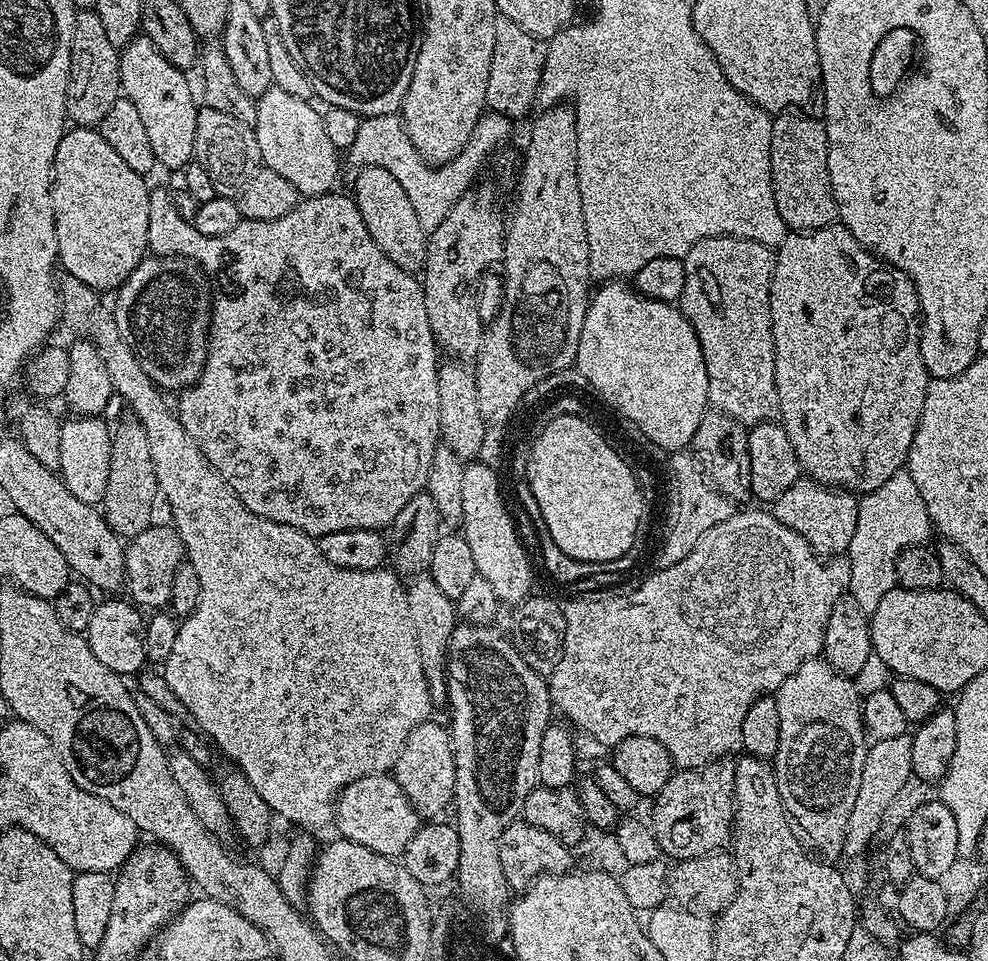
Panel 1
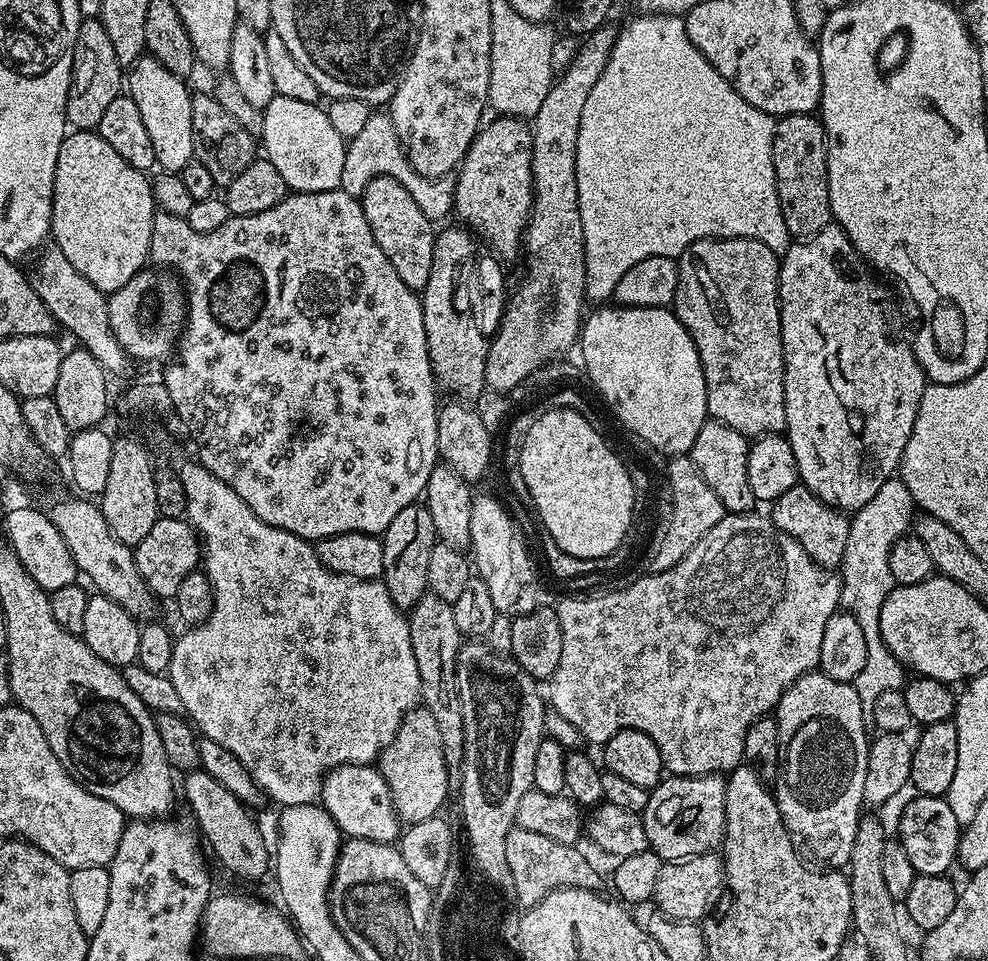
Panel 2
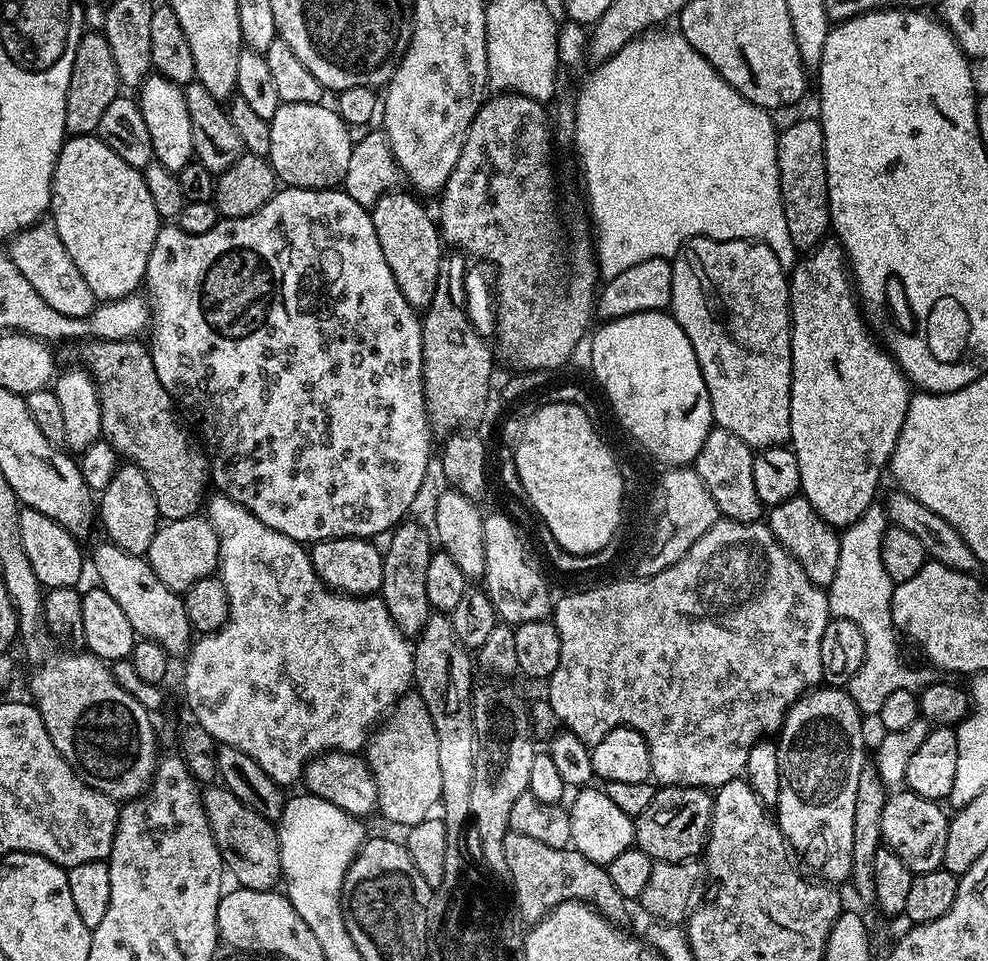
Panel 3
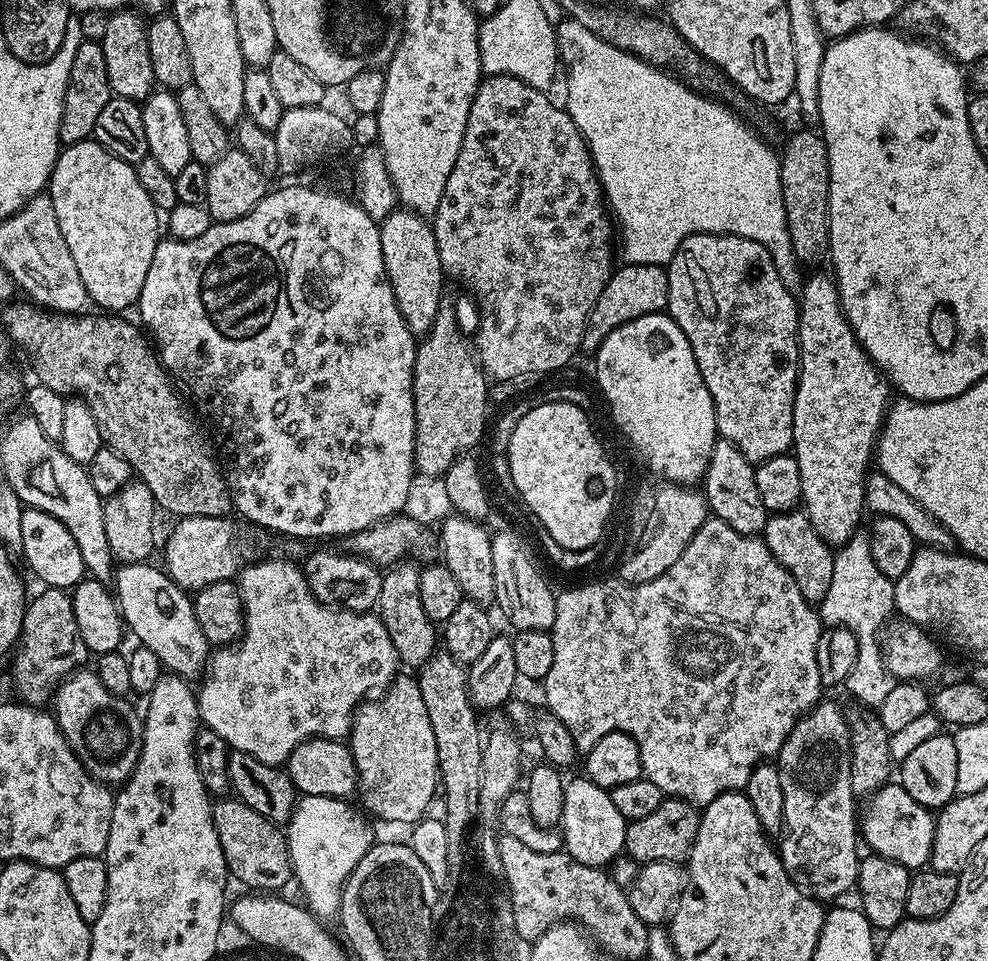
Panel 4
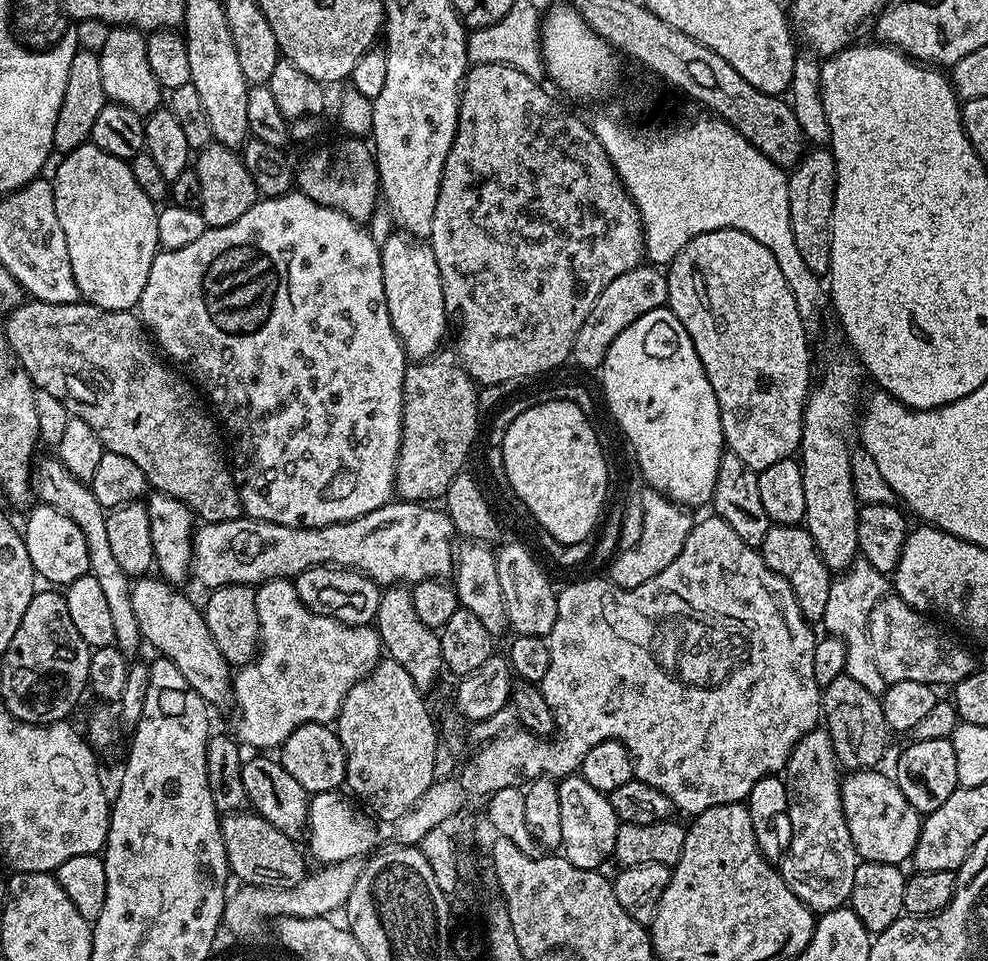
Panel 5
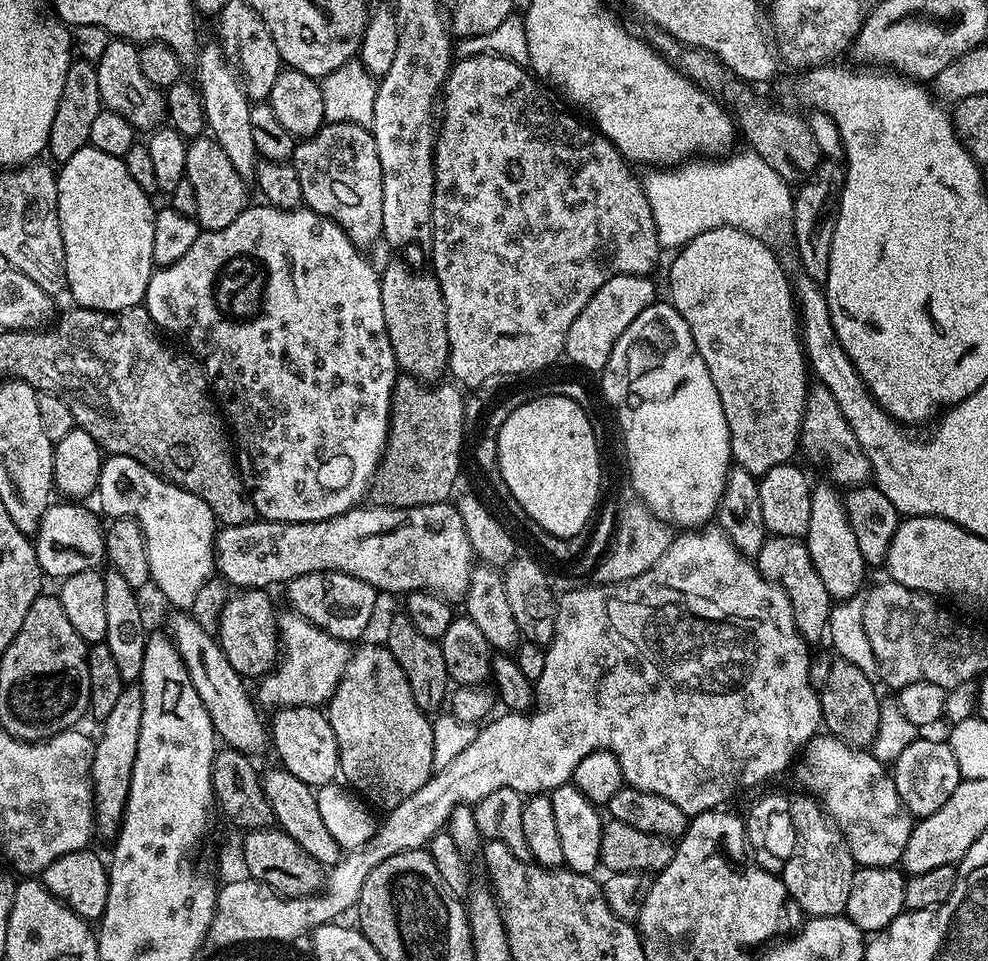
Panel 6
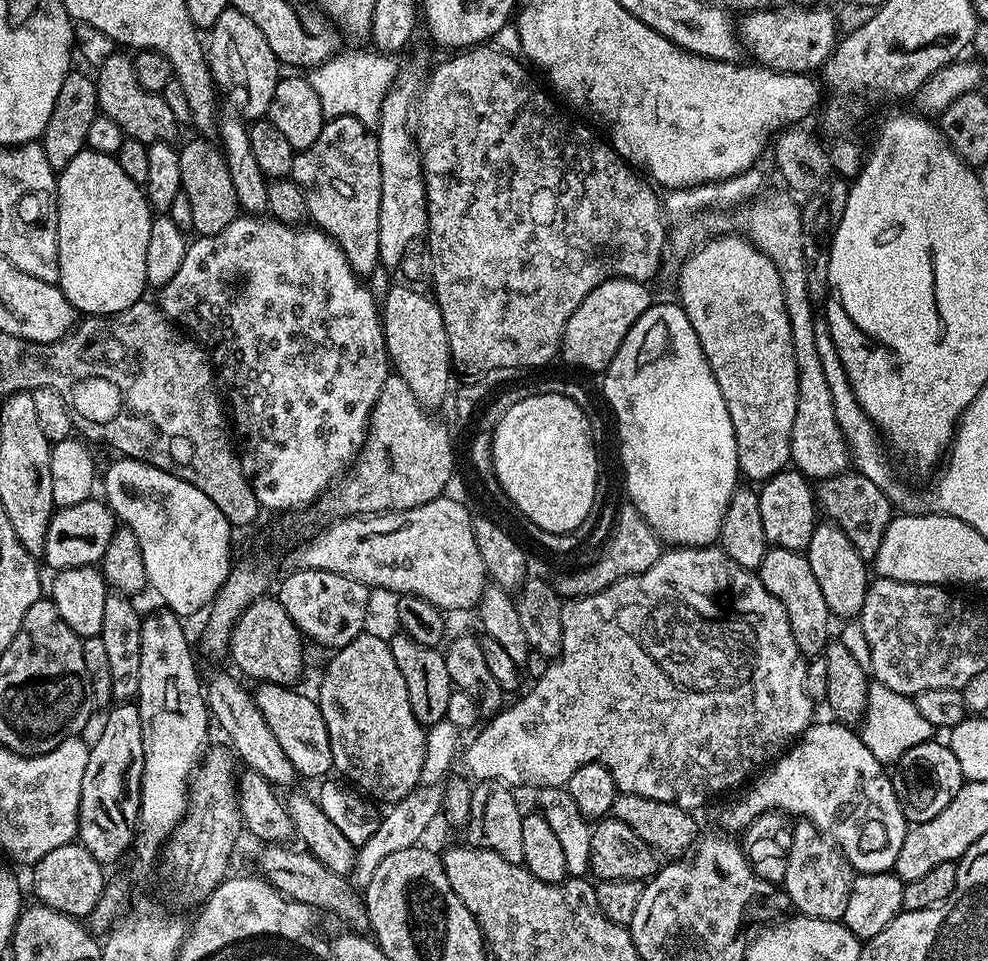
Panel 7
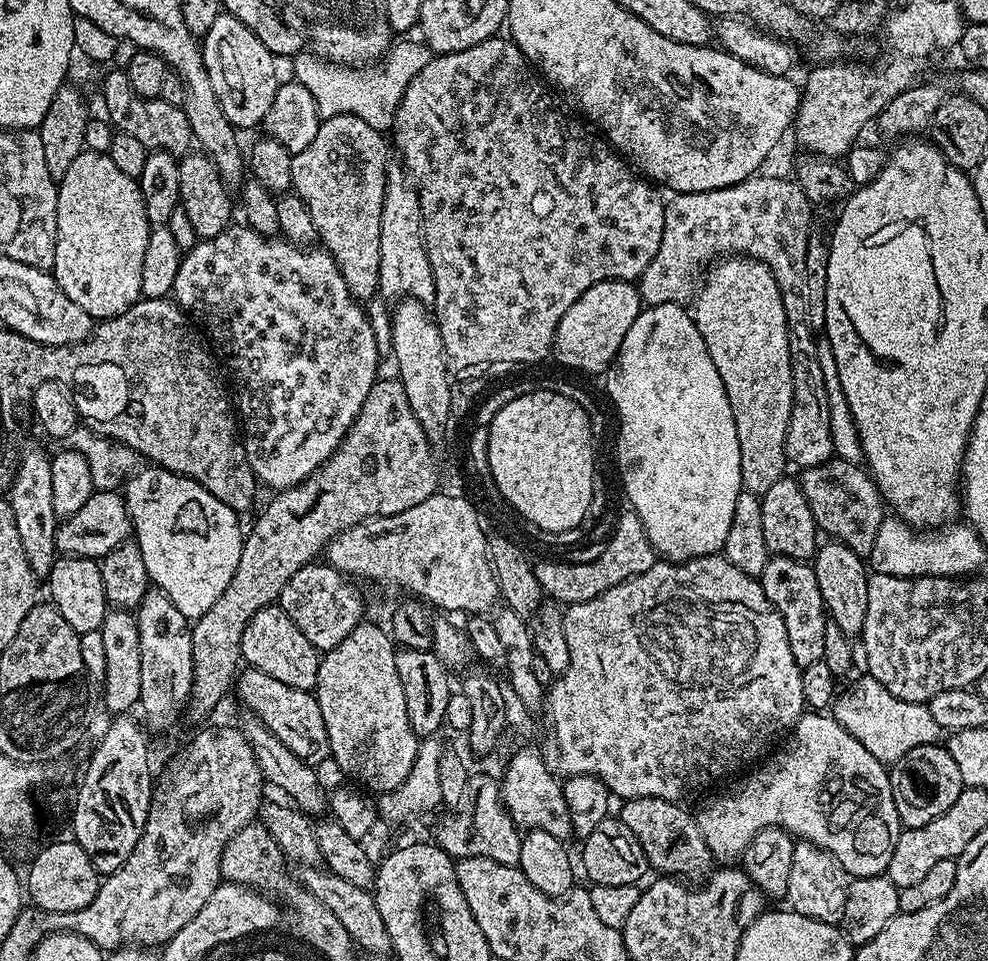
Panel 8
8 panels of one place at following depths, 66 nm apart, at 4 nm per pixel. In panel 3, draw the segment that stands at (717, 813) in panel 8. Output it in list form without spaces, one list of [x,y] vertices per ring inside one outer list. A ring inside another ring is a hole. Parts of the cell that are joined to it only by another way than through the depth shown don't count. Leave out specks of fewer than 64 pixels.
[[[907,790],[893,791],[887,797],[881,814],[883,843],[906,862],[913,874],[932,872],[943,865],[950,816],[940,808],[943,807],[937,801],[927,800]]]

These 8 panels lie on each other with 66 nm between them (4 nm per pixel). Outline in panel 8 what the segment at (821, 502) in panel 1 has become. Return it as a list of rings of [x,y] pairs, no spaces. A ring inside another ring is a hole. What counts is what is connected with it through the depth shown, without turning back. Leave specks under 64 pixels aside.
[[[772,556],[766,562],[766,570],[762,570],[758,579],[766,598],[770,598],[772,605],[780,612],[786,626],[786,638],[790,638],[790,654],[794,654],[794,662],[798,662],[798,666],[803,670],[810,666],[810,662],[822,660],[828,617],[822,602],[822,590],[818,590],[818,578],[811,563],[785,556]]]

